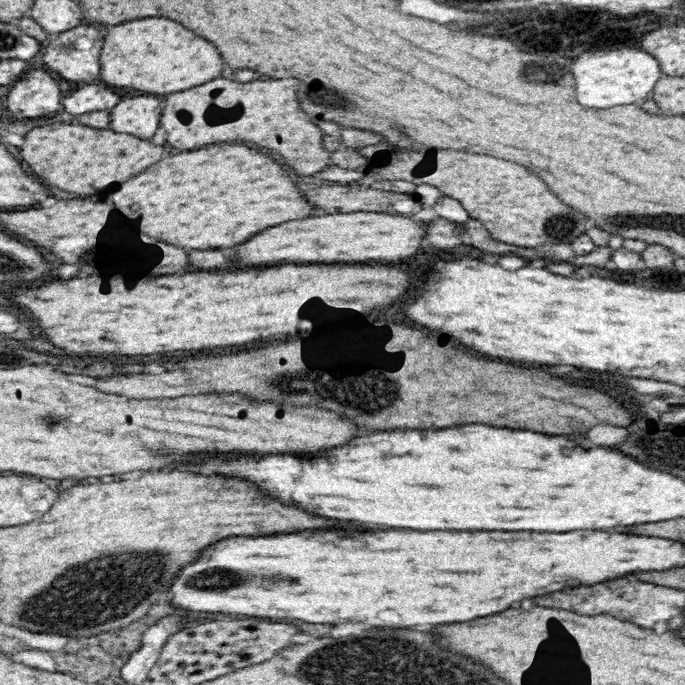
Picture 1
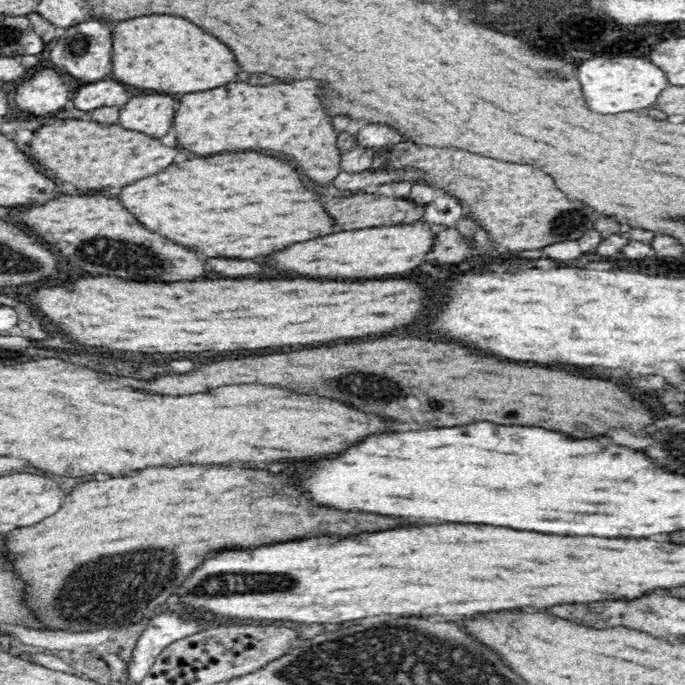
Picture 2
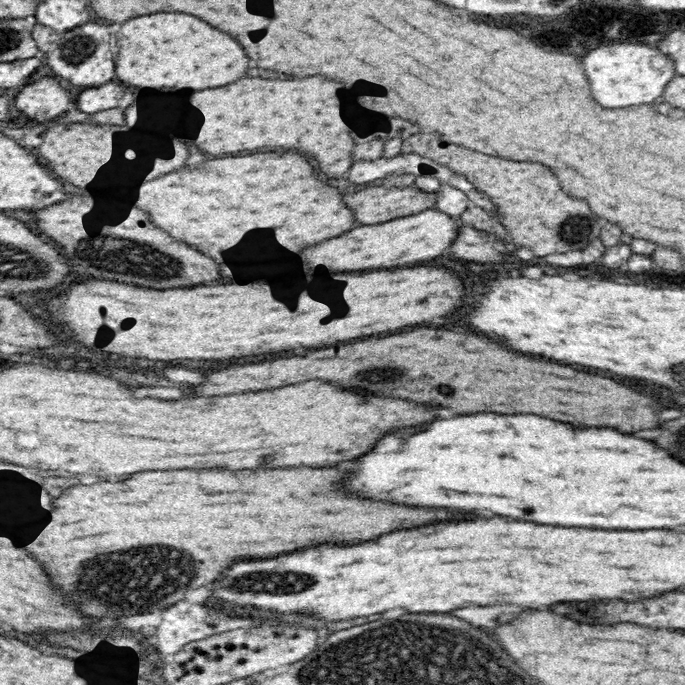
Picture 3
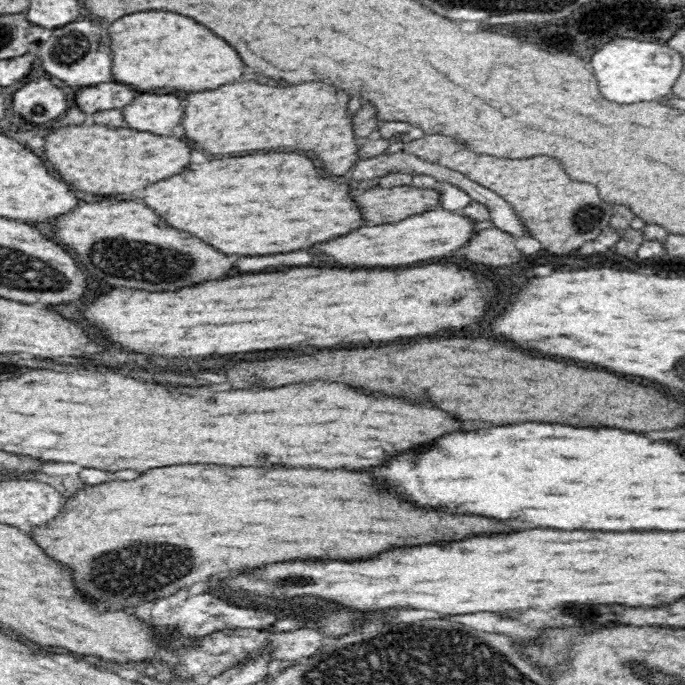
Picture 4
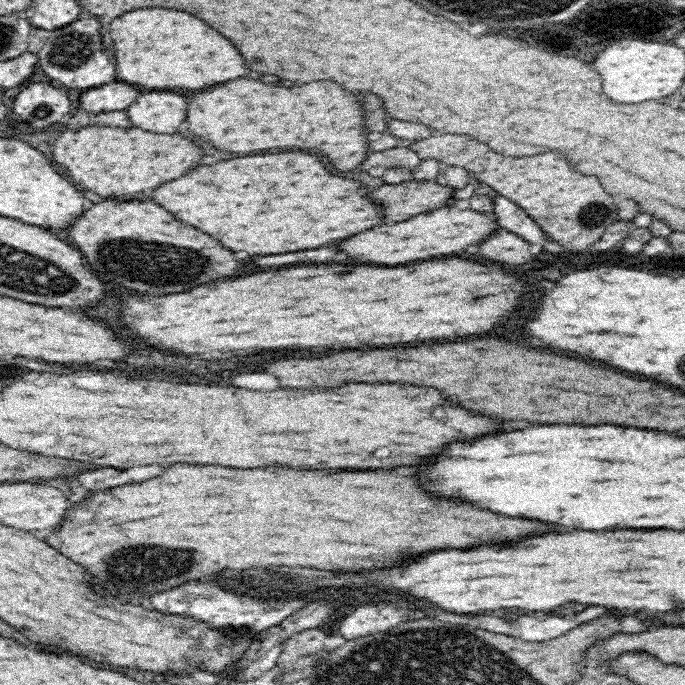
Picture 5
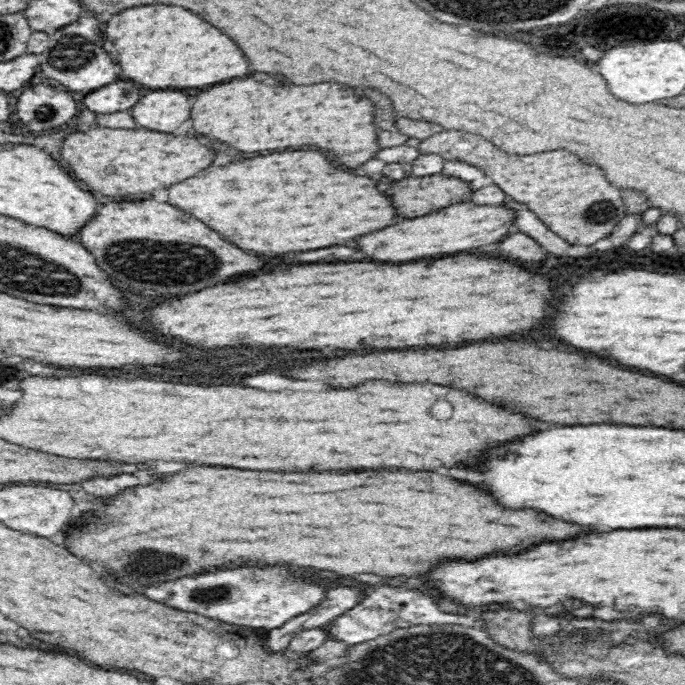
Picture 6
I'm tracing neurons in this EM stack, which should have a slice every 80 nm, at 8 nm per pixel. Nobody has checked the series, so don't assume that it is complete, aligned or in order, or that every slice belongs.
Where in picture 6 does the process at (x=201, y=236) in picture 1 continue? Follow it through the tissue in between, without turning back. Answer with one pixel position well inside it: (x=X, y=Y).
(x=290, y=202)

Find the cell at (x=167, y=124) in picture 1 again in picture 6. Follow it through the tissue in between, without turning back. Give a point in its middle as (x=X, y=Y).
(x=245, y=115)

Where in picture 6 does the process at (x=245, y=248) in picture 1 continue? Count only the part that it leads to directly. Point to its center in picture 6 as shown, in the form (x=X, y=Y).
(x=462, y=227)

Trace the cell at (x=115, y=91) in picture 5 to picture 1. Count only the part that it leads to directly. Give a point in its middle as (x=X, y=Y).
(x=93, y=98)

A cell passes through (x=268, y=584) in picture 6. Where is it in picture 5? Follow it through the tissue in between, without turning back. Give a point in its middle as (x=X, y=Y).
(x=206, y=602)

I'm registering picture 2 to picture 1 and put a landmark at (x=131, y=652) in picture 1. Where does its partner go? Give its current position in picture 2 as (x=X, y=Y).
(x=129, y=655)

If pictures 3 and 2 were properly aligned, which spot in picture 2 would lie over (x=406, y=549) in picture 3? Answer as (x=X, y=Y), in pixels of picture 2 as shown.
(x=407, y=554)

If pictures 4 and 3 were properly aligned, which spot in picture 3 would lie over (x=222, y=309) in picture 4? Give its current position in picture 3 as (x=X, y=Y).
(x=222, y=315)

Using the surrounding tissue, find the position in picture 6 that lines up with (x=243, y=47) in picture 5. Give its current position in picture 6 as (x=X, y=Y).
(x=243, y=47)

